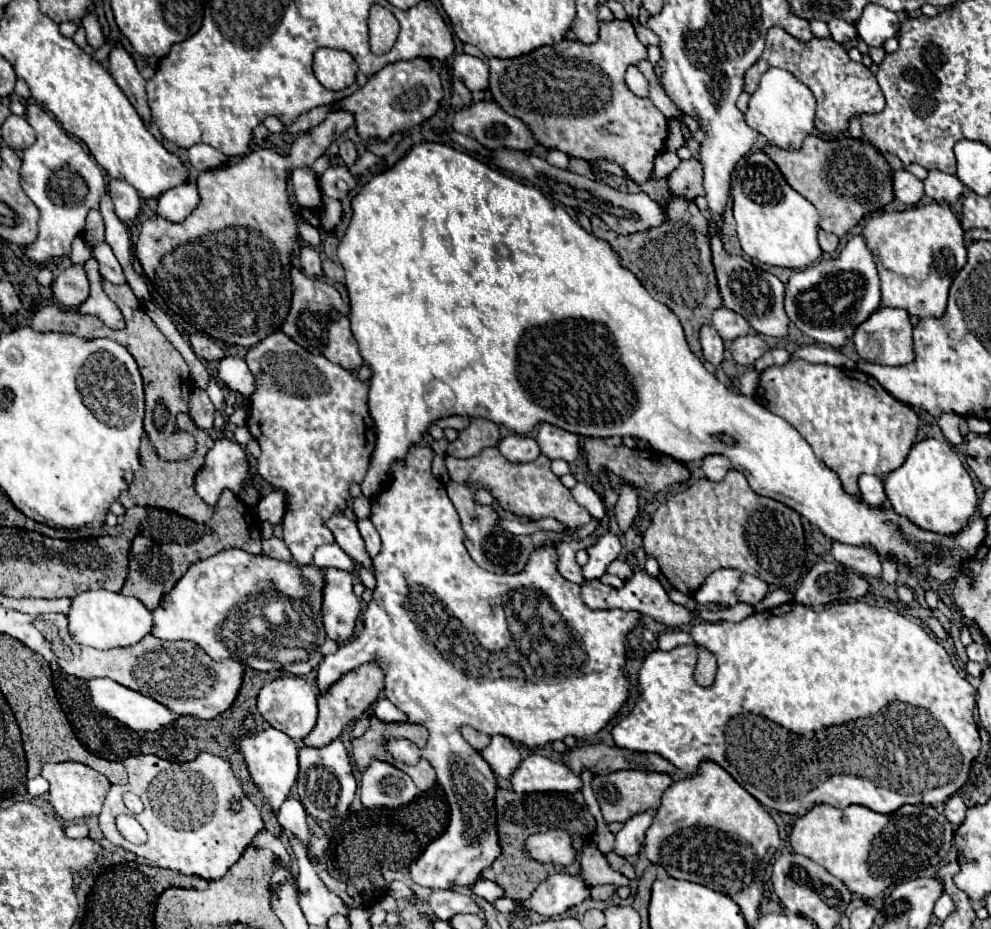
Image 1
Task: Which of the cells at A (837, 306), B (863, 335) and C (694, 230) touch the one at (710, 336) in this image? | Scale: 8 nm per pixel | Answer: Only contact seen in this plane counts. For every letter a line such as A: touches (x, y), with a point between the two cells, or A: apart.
A: apart
B: apart
C: touches (699, 338)

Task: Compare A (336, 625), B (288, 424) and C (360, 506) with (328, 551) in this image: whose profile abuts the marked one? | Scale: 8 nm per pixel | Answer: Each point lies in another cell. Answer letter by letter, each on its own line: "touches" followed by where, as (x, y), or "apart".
A: touches (339, 569)
B: touches (318, 547)
C: apart

